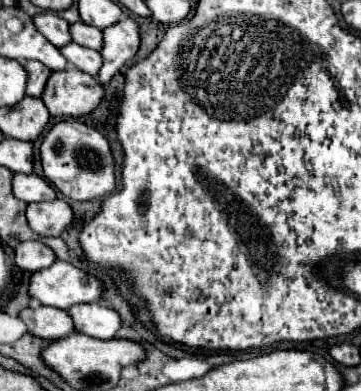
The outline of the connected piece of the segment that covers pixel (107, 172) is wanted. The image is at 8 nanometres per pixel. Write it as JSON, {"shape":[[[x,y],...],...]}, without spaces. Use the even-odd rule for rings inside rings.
{"shape":[[[61,120],[47,132],[41,144],[41,162],[45,176],[69,200],[95,200],[111,194],[117,188],[115,158],[109,140],[93,126],[87,126],[81,120]]]}

